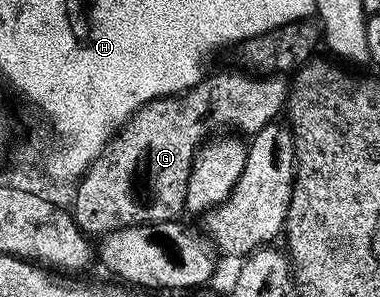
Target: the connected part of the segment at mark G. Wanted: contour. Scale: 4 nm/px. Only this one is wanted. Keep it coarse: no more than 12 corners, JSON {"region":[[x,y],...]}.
{"region":[[206,74],[140,107],[76,184],[100,237],[185,211],[202,143],[256,135],[287,83]]}

